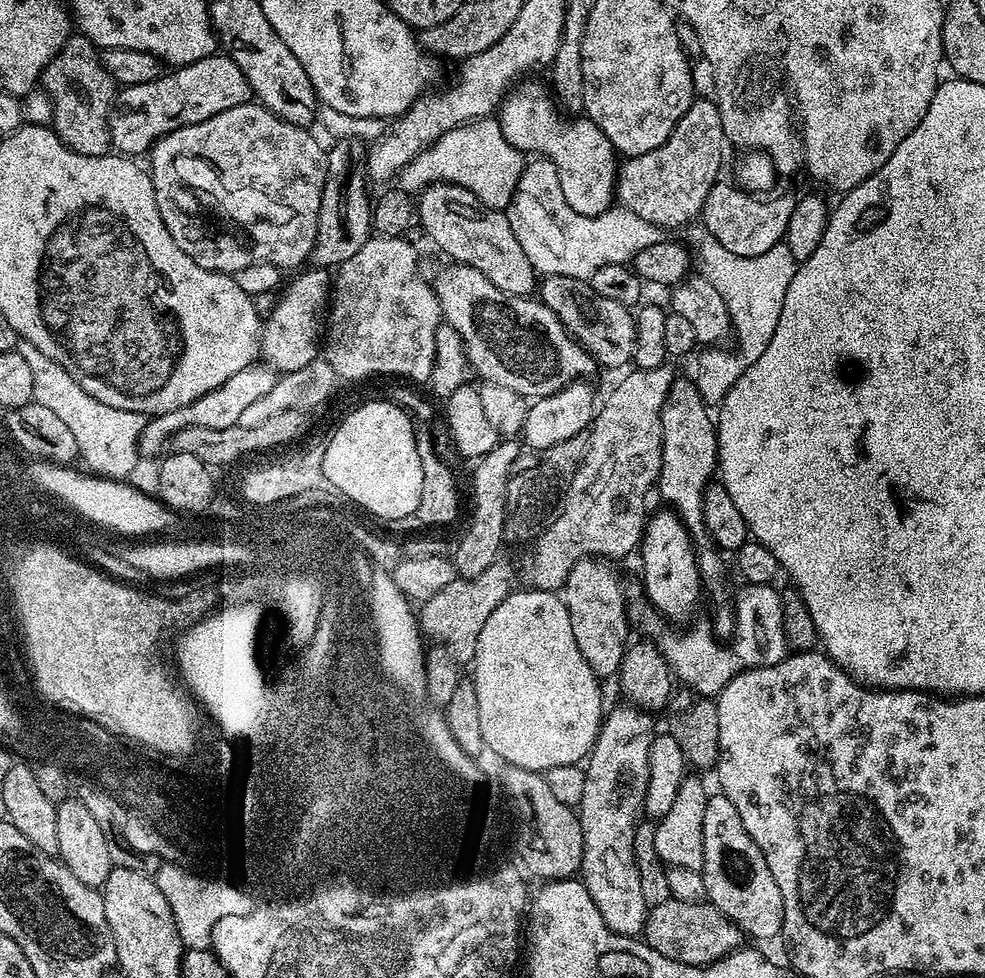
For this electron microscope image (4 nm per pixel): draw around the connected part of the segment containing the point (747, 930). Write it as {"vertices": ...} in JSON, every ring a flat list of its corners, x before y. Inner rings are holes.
{"vertices":[[723,794,709,795,706,802,706,818,702,818,702,846,704,847,703,874,706,882,706,900,713,904,722,915,731,920,745,937,753,936,756,940,772,940,781,935,784,926,784,903,782,890,778,890,778,882,774,882,774,874,770,874,770,866,766,866,766,858,762,850,746,834,746,826,742,826,742,818,738,818,738,810]]}

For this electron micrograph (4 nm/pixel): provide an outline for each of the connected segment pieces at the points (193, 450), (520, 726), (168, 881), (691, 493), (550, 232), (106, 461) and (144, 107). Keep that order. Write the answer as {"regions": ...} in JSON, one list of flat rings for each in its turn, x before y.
{"regions":[[[285,408,273,413,273,416,265,415,259,422,226,430,210,430,210,426,186,426,186,430,178,430,178,434,172,436,171,451,190,454,198,458,198,462,219,470,223,464,232,464,235,460,242,459,247,452,264,452,267,448,280,448,283,444,298,439,308,428,303,411]],[[513,590,508,597,490,614,482,632,478,635,476,655,470,663,470,677,476,686,478,702,478,718,481,719,481,738,483,747,494,755,501,756,505,765,513,768,525,768,541,774,550,771,554,766,570,766,580,764,595,746,596,736,600,732,601,721,606,715,606,705,600,697,601,677,590,670,586,658,582,658,582,650,578,650,578,642,574,642,574,630,570,626,570,614,566,610,563,599,554,592,537,592,535,590]],[[164,862,157,867,154,879,158,890,166,894,166,902,170,902,170,910,180,928,180,939,185,949,207,948,211,945,212,931,218,918,230,918,228,912,251,912,254,900,244,900,240,892,232,892,232,888,220,888,220,884,200,884,200,880,192,880,193,876,185,876,185,873,186,867,179,863]],[[677,378,666,394,666,402,662,406,662,466,660,467,660,478,658,489,660,499,671,511,675,512,680,520,687,526,689,532,695,537,694,544,698,549,696,560,700,563,700,579,706,585,706,592,713,596,718,603,729,603,728,584,724,581,724,564,720,561,721,553,710,543,709,537,705,535,704,526,704,491,709,484,713,483,718,472,718,461,720,459,720,441,714,423,714,416,709,405,704,403,702,394,698,391,691,379]],[[532,158,525,163,524,173,510,205,508,221,522,250,526,250,526,258,530,258,537,273,544,276,591,278,598,266,628,264,635,261,638,250,646,250,646,246,654,246,654,242,662,239,662,229,658,225,646,222,646,218,640,218,623,206,613,206,600,216,578,214,578,210,574,210,570,202,566,202,566,194,562,194,562,182,558,180,554,162,543,158]],[[19,339,15,352,22,354,34,373,35,403,47,406,58,419,74,433,74,442,78,442,79,459,84,460,83,467,89,473,103,476,109,480,127,481,130,470,142,457,140,435,146,423,146,417,140,412,118,410,118,406,106,406,106,402,98,402,54,358,46,358,38,346]],[[213,54,206,58,198,58,198,62,173,67,154,78,154,82,142,82,129,88,121,87,117,91,116,101,112,104,112,113,108,119,112,148,129,158,140,158,147,148,149,151,156,141,161,140,166,134,182,126,206,122,206,118,214,118,214,114,222,114,222,110,234,110,234,106,249,103,253,96,250,82,246,82,246,74,238,70,238,62,234,62,227,54]]]}

